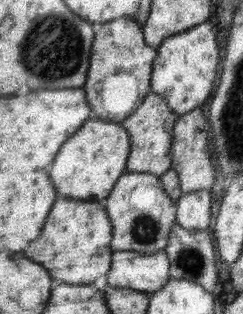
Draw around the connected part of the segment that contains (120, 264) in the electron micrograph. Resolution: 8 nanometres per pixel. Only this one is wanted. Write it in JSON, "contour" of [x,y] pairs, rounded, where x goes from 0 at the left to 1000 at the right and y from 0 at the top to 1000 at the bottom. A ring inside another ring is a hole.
{"contour":[[[667,796],[626,809],[551,799],[461,803],[453,857],[420,889],[436,889],[436,904],[465,917],[527,917],[597,933],[634,930],[691,895],[691,838],[691,822]]]}

